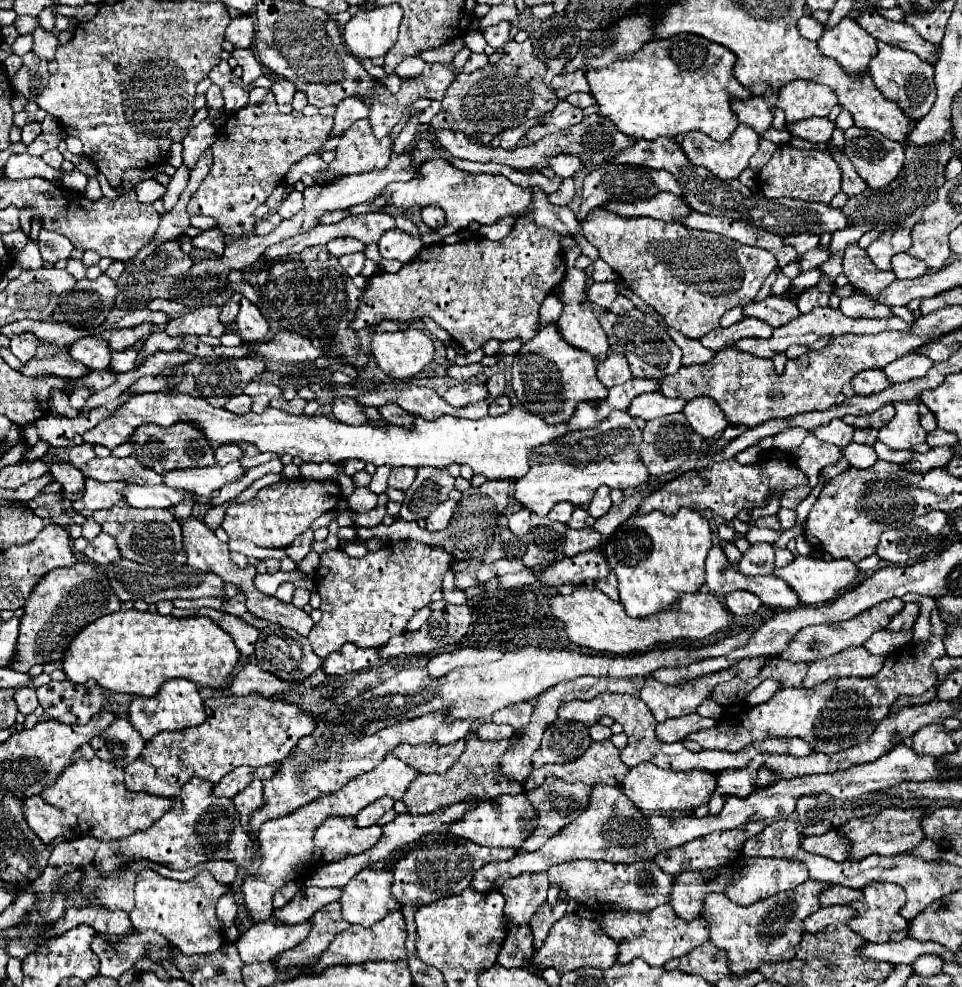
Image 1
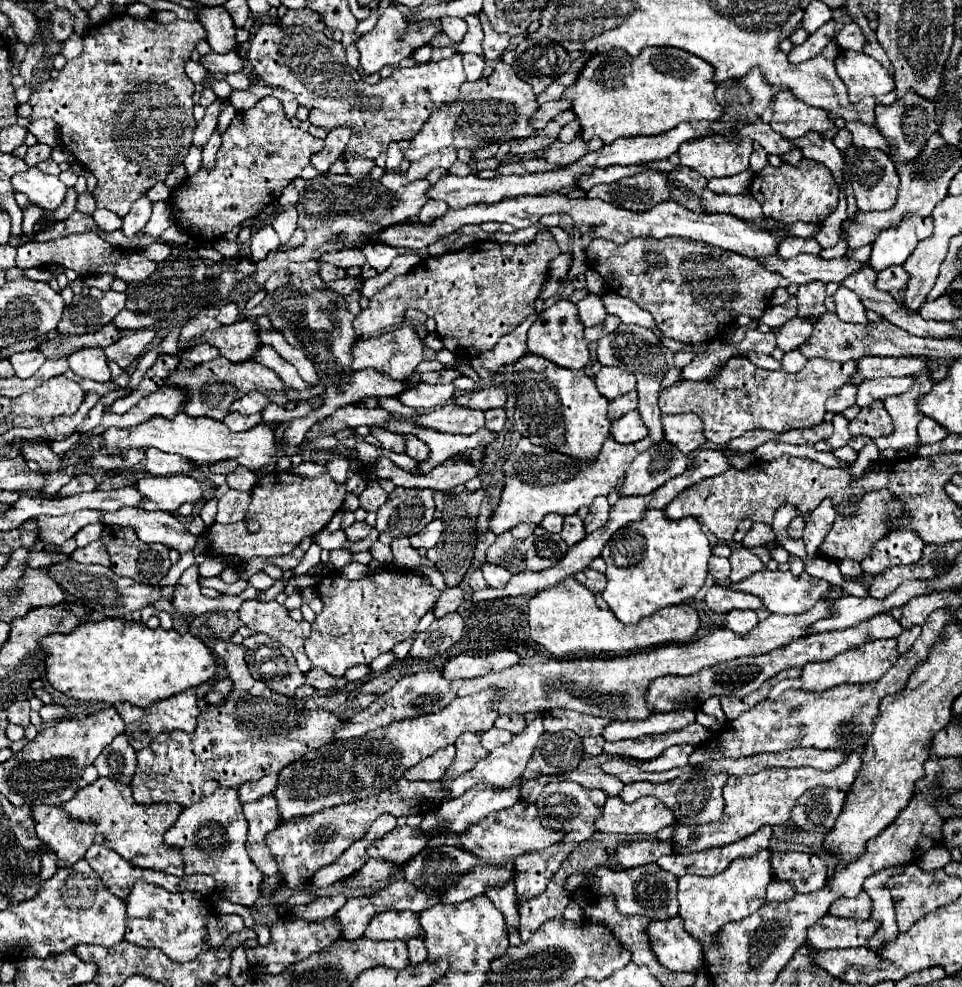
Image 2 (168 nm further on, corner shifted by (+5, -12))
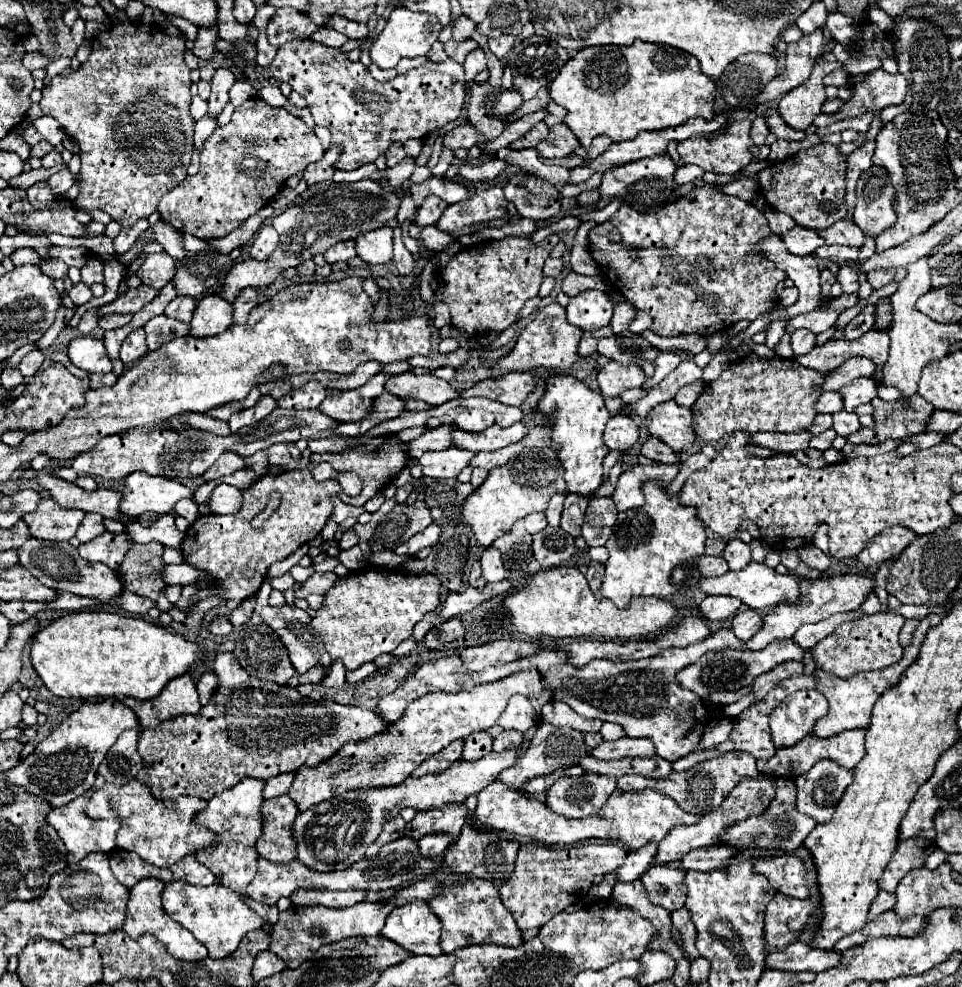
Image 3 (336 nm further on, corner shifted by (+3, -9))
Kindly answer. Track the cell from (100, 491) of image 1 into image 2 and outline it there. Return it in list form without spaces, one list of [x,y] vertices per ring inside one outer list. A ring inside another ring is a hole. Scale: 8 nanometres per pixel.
[[[79,510],[71,516],[39,516],[35,520],[39,526],[39,540],[61,546],[65,540],[73,538],[83,526],[87,526],[99,518],[101,518],[101,512]]]

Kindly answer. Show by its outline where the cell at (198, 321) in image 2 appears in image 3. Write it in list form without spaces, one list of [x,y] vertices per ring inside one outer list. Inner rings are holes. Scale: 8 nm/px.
[[[205,295],[199,299],[195,311],[189,335],[193,337],[211,337],[221,331],[225,331],[231,325],[231,303],[221,299],[219,295]]]

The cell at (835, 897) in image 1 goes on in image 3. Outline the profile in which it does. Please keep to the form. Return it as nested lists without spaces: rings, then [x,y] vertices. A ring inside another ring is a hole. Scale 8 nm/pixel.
[[[879,891],[877,899],[873,901],[873,905],[871,905],[869,913],[867,913],[867,919],[873,919],[873,917],[881,915],[883,911],[893,909],[893,905],[895,905],[895,895],[893,893],[887,893],[887,891]]]

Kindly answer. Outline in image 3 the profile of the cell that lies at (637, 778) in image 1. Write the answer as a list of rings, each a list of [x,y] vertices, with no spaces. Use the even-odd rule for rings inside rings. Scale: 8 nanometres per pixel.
[[[723,753],[717,759],[697,763],[695,767],[687,771],[673,771],[665,779],[647,779],[641,775],[625,775],[617,779],[617,789],[619,791],[639,791],[639,789],[653,789],[659,793],[669,795],[679,807],[683,807],[689,813],[705,815],[709,809],[715,809],[721,805],[721,801],[729,795],[729,791],[743,779],[743,777],[759,777],[759,771],[755,769],[755,757],[749,753]]]

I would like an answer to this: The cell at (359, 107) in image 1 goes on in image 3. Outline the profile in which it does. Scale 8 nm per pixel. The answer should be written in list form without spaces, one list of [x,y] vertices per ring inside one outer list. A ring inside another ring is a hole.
[[[331,145],[331,147],[325,151],[325,155],[323,155],[321,161],[315,161],[313,165],[307,165],[303,179],[305,179],[309,185],[319,183],[319,181],[331,181],[331,179],[333,179],[333,173],[337,171],[337,169],[335,169],[335,161],[339,159],[339,155],[341,155],[341,149],[337,149],[337,145]]]

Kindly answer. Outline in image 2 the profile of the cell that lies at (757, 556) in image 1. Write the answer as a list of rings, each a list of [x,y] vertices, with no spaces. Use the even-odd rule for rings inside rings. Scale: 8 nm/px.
[[[733,548],[731,550],[731,556],[729,556],[729,562],[731,562],[731,582],[739,582],[759,570],[763,570],[763,564],[761,560],[747,548]]]

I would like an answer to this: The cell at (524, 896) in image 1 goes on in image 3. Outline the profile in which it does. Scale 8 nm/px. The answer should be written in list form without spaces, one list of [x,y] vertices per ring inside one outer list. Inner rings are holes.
[[[585,773],[581,777],[561,777],[547,789],[549,809],[565,817],[593,815],[615,791],[617,779]]]

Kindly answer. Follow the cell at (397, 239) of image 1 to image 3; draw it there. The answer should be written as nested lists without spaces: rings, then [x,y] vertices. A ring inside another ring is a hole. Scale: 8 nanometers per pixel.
[[[387,225],[369,233],[361,233],[355,243],[357,255],[371,265],[387,265],[393,259],[393,231]]]

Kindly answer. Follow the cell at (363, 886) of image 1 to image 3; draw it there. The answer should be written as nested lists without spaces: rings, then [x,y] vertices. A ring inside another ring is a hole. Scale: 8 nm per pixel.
[[[411,901],[389,913],[381,935],[395,941],[413,955],[441,955],[441,923],[425,901]]]

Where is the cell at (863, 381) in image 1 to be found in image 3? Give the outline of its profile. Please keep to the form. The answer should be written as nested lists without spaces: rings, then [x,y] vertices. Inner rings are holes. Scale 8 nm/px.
[[[825,391],[821,393],[819,401],[817,401],[817,413],[837,413],[841,411],[843,405],[841,405],[841,393],[839,391]]]

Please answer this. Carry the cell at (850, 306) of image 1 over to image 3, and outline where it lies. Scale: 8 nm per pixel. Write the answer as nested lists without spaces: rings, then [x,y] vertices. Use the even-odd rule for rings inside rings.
[[[841,267],[837,281],[843,287],[843,293],[857,293],[859,289],[859,281],[857,281],[857,273],[853,273],[849,267]]]

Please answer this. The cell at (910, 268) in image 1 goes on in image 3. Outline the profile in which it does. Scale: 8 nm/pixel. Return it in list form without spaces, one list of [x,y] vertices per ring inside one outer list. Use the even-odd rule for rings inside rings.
[[[877,269],[867,273],[867,281],[871,283],[873,289],[881,289],[889,283],[899,283],[907,275],[907,269]]]

